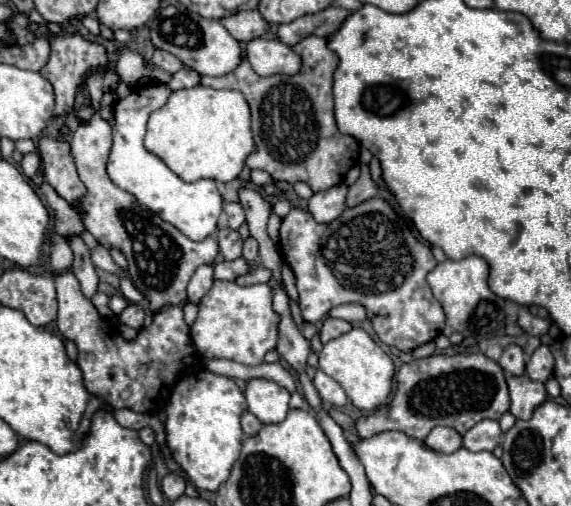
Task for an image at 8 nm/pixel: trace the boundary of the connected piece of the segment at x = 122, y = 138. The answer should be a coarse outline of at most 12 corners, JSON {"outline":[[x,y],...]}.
{"outline":[[170,89],[114,105],[108,175],[192,241],[216,233],[216,183],[184,183],[144,149]]}

